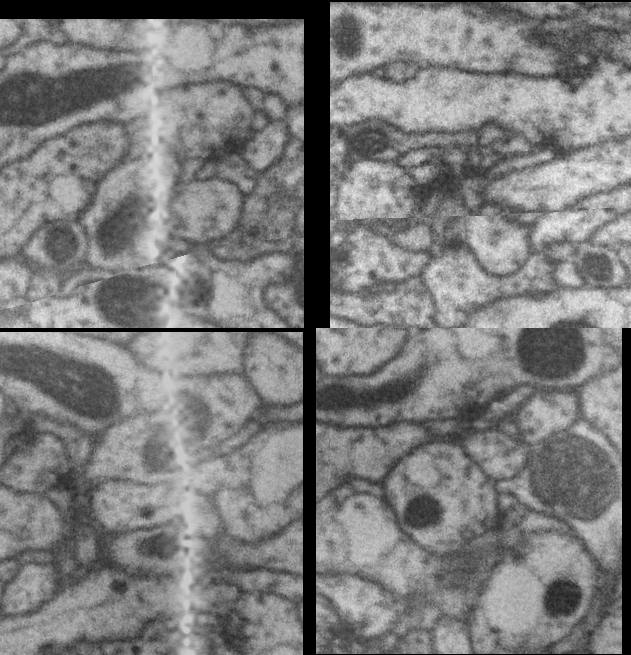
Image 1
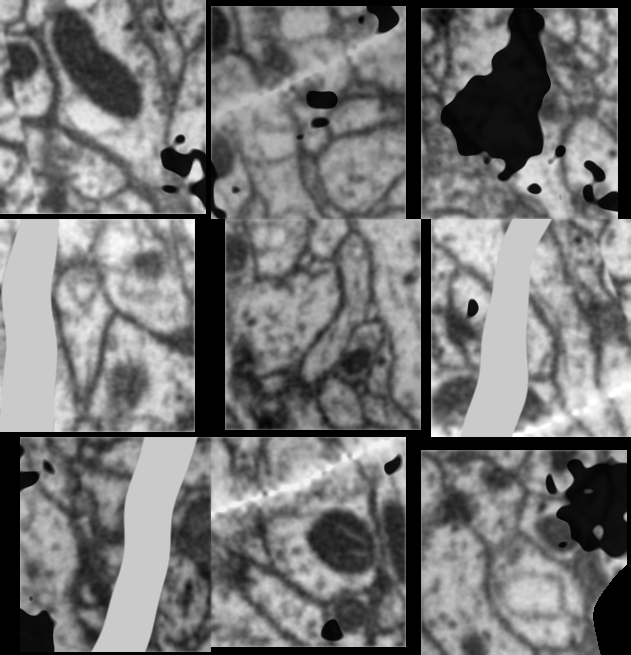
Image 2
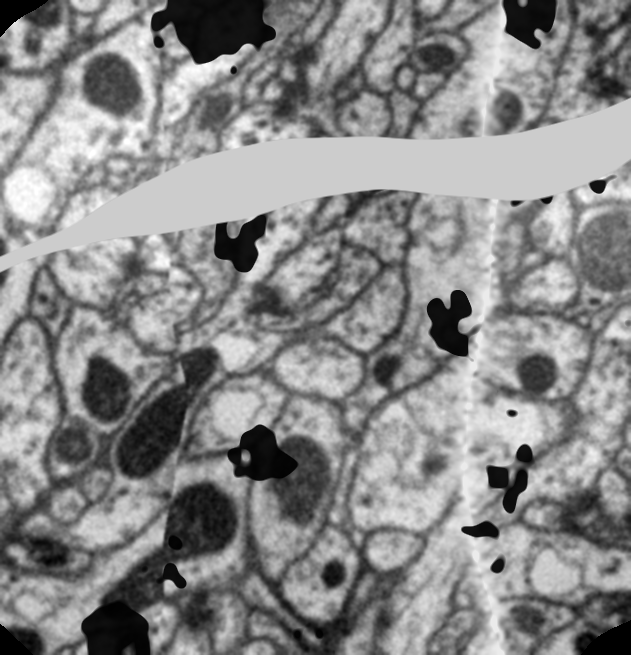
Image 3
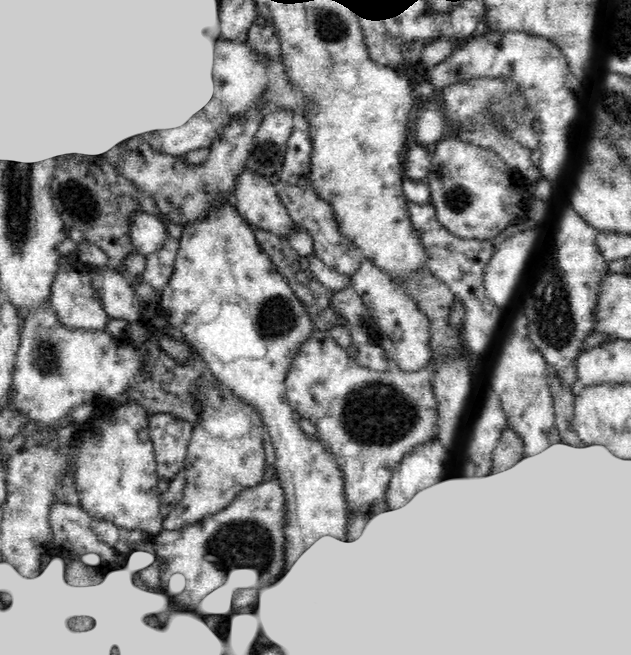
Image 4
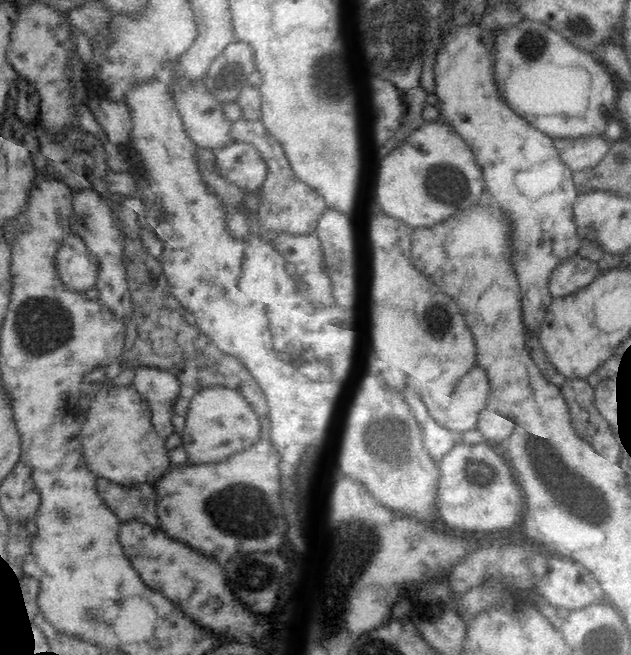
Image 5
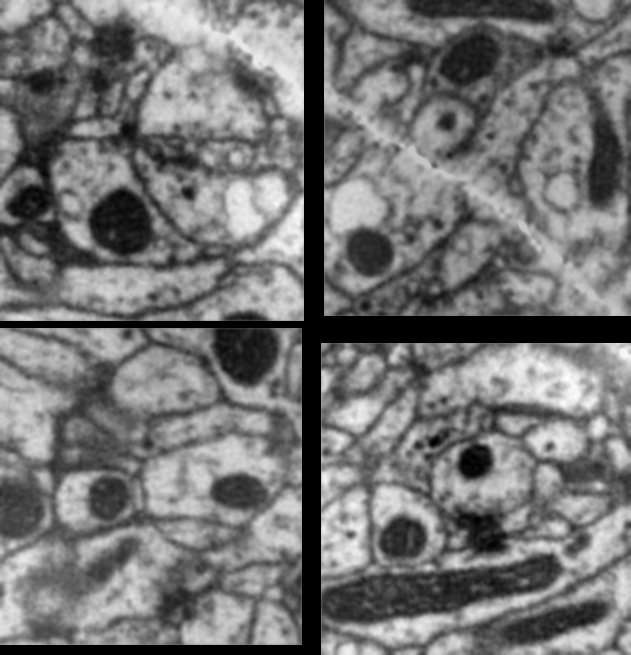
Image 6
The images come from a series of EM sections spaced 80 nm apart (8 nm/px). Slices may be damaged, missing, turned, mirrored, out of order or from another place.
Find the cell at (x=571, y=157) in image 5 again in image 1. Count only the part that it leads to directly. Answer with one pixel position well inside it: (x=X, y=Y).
(x=450, y=643)

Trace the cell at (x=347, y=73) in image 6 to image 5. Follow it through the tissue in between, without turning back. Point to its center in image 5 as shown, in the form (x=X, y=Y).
(x=77, y=269)

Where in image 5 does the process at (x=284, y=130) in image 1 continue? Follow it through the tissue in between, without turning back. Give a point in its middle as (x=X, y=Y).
(x=158, y=386)

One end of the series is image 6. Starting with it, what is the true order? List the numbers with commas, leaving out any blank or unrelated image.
6, 4, 2, 5, 3, 1

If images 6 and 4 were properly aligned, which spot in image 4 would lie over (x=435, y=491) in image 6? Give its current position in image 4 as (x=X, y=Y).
(x=492, y=241)

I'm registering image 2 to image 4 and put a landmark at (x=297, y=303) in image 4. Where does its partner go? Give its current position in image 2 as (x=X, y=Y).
(x=571, y=93)

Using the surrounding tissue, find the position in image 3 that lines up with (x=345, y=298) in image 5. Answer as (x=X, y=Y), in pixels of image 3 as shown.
(x=348, y=329)

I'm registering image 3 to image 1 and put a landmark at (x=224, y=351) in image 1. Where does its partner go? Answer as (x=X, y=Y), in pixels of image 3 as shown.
(x=276, y=391)

